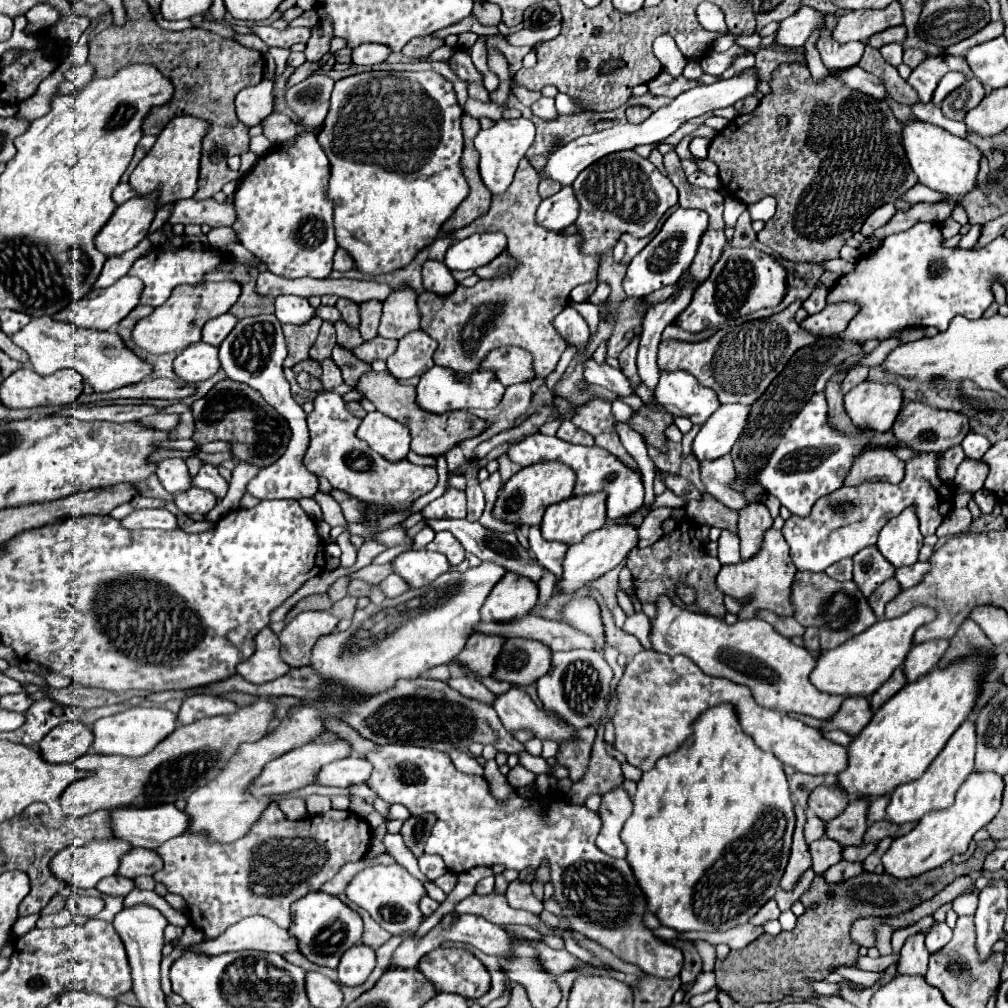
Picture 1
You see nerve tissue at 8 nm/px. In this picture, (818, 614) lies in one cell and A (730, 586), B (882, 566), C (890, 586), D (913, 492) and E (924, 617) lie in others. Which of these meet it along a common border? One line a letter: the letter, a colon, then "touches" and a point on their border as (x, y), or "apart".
A: touches (790, 594)
B: touches (859, 588)
C: touches (872, 609)
D: touches (811, 571)
E: touches (849, 638)

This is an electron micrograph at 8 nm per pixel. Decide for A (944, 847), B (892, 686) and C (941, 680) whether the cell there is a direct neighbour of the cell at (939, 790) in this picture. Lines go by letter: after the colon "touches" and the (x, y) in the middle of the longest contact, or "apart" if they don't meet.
A: touches (952, 803)
B: apart
C: touches (933, 758)

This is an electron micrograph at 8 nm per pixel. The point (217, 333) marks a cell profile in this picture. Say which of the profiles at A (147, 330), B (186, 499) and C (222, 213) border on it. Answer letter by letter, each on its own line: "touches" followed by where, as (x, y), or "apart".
A: touches (211, 319)
B: apart
C: apart

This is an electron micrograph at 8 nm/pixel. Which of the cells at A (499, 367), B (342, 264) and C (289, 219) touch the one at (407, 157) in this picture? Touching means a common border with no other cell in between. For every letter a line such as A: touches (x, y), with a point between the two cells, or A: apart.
A: apart
B: touches (348, 254)
C: touches (327, 187)

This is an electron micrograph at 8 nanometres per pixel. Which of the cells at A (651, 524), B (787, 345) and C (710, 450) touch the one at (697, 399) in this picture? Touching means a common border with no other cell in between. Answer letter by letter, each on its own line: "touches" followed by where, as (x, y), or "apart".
A: apart
B: touches (697, 381)
C: touches (712, 413)

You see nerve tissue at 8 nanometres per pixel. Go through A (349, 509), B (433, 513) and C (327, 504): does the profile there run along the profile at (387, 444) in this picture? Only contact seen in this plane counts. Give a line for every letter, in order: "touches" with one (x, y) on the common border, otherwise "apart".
A: apart
B: apart
C: apart

